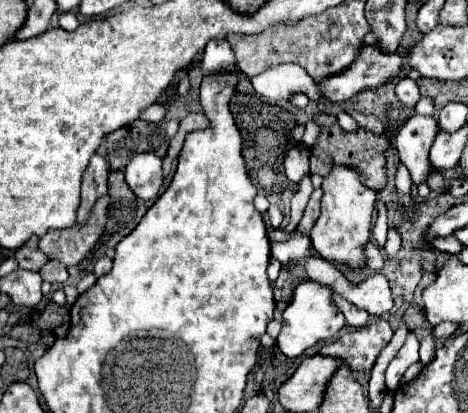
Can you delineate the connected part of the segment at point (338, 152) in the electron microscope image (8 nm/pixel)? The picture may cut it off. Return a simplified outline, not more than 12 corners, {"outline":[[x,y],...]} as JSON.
{"outline":[[388,106],[388,128],[346,132],[336,116],[318,114],[310,174],[332,166],[358,170],[370,190],[386,186],[386,150],[400,108]]}

